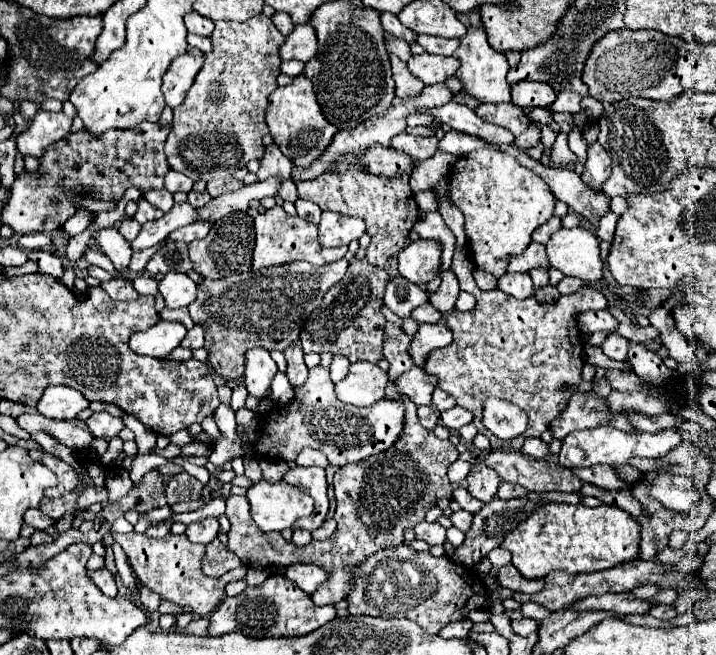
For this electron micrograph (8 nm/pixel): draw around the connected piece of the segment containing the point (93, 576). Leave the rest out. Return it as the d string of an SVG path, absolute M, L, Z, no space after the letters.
M106 565L102 569L96 569L96 571L88 571L86 573L90 577L90 581L108 597L116 597L118 593L118 587L116 587L116 577L106 569Z

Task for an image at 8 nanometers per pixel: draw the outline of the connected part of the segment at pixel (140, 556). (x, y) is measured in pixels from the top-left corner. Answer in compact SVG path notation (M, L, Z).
M126 533L126 535L114 535L114 539L122 545L124 553L128 555L138 579L152 591L156 591L162 599L168 599L180 607L188 605L196 615L204 617L210 615L212 609L222 601L224 587L230 581L238 581L246 577L246 565L232 569L224 573L222 577L208 577L202 571L202 561L206 555L206 545L188 541L186 535L174 535L168 533L162 539L150 539L146 535L138 533Z

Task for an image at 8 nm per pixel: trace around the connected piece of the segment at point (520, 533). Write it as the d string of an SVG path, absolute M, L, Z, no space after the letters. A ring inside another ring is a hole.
M542 503L538 505L526 521L522 521L502 543L504 549L512 553L512 565L528 579L542 579L550 571L566 571L566 573L592 573L604 571L614 565L638 557L640 545L640 525L638 521L626 513L624 509L616 509L612 505L600 507L584 507L584 505L566 505L566 503Z

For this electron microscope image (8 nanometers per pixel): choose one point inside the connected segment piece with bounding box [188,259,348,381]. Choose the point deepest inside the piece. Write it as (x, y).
(266, 309)

